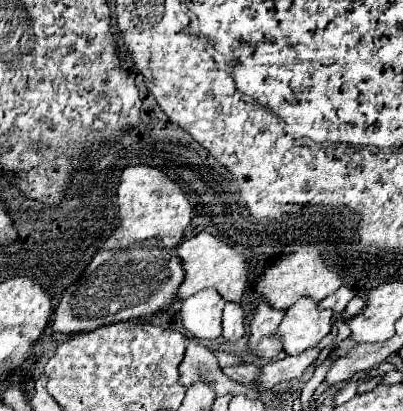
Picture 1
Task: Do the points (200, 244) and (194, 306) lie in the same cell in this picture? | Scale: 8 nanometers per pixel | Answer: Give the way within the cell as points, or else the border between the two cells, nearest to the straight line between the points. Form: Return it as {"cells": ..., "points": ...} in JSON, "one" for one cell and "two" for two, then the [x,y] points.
{"cells":"two","points":[[182,301],[206,288],[218,290],[224,297],[224,300],[227,301]]}

